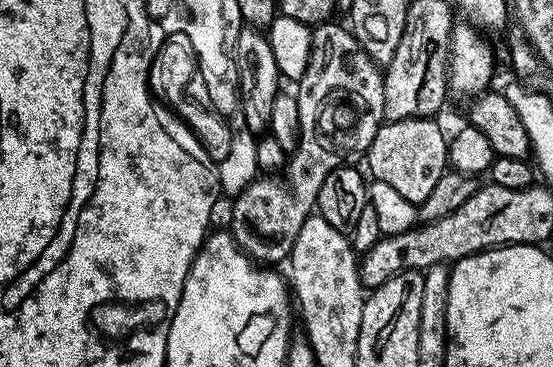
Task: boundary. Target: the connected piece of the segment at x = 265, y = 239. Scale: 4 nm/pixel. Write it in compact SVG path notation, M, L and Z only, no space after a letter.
M329 21L326 23L318 23L312 27L312 53L310 55L310 65L306 69L306 73L298 81L300 91L295 92L296 100L298 101L298 121L300 122L300 140L296 142L295 151L291 152L290 158L286 164L286 176L288 175L288 183L283 183L280 177L257 177L253 183L242 191L240 195L235 196L231 200L232 203L232 227L230 226L230 234L236 241L237 247L248 256L249 259L255 261L260 265L280 265L280 263L289 258L294 249L294 241L298 241L298 233L302 233L302 225L308 220L309 215L313 214L314 208L317 206L317 199L319 197L319 190L322 189L322 183L326 181L326 177L332 170L339 167L351 164L352 159L356 159L365 154L368 146L374 141L374 137L378 133L380 124L385 122L384 118L384 76L381 68L377 66L368 55L366 49L362 47L359 41L349 30L347 26L344 27L337 21Z

